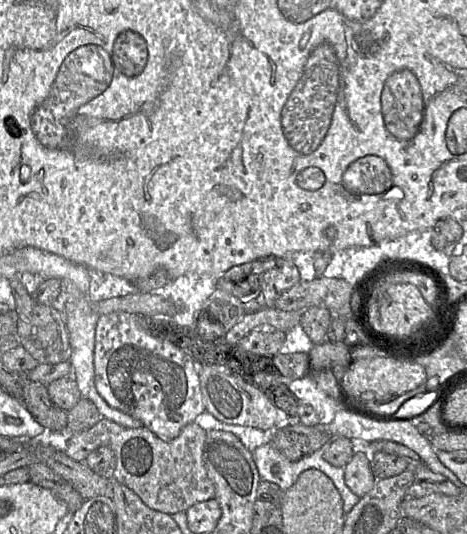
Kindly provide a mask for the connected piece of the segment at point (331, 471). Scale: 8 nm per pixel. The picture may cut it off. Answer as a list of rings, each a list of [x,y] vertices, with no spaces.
[[[271,444],[259,446],[251,453],[260,480],[277,484],[283,492],[296,482],[302,472],[315,468],[325,473],[333,481],[343,499],[345,515],[360,499],[346,485],[344,467],[334,466],[327,462],[322,456],[322,448],[297,461],[290,461]]]

